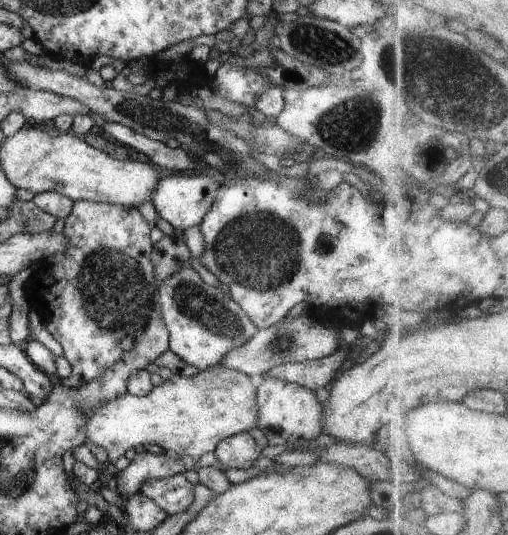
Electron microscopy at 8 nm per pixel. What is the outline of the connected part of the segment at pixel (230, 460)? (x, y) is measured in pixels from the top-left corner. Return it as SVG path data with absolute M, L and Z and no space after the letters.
M240 433L218 443L214 455L224 467L249 469L262 456L262 450L250 434Z

